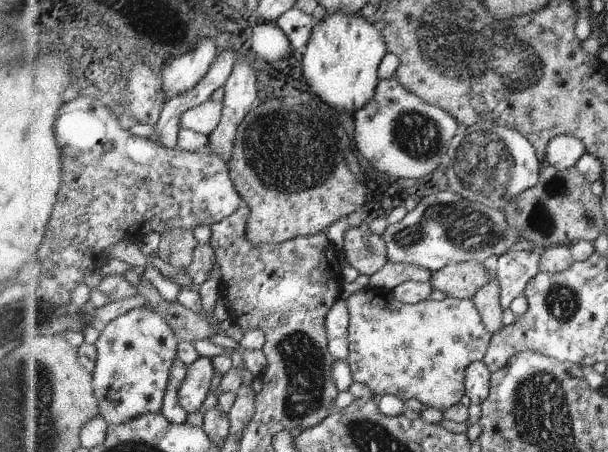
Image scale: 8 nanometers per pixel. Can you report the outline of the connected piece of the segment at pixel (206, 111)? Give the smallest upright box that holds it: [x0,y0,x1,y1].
[182,99,223,136]

